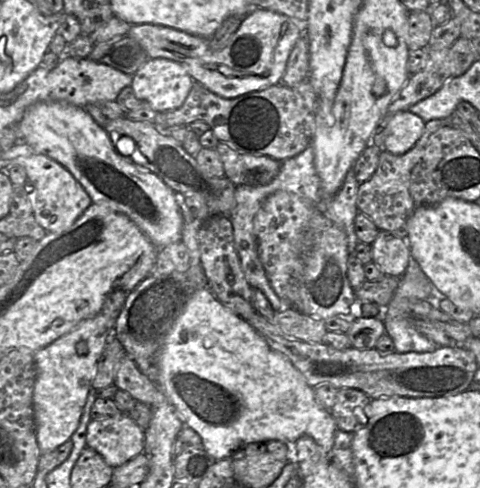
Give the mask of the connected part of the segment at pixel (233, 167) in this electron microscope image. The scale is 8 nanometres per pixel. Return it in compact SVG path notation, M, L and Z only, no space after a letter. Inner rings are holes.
M219 142L214 149L223 162L225 177L235 186L267 185L277 176L282 163L269 156L242 153L225 142Z

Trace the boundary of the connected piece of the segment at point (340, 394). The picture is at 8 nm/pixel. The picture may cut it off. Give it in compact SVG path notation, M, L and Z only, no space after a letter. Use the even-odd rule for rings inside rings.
M353 388L338 389L335 402L330 410L337 428L354 433L368 423L365 407L371 399L361 390Z

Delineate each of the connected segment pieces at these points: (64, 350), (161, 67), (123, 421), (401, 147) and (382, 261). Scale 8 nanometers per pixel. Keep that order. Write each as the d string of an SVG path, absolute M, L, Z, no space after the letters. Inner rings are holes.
M98 313L34 352L36 378L33 409L35 433L42 453L53 451L68 441L79 426L98 361L106 344L113 338L115 322Z
M150 58L133 75L130 85L137 98L154 111L165 113L181 107L194 80L178 62Z
M123 412L89 422L86 446L97 451L113 468L144 452L145 430Z
M410 111L393 114L384 130L383 150L402 155L414 147L424 132L425 121Z
M380 231L371 249L373 262L384 275L402 277L411 257L406 240L390 232Z

